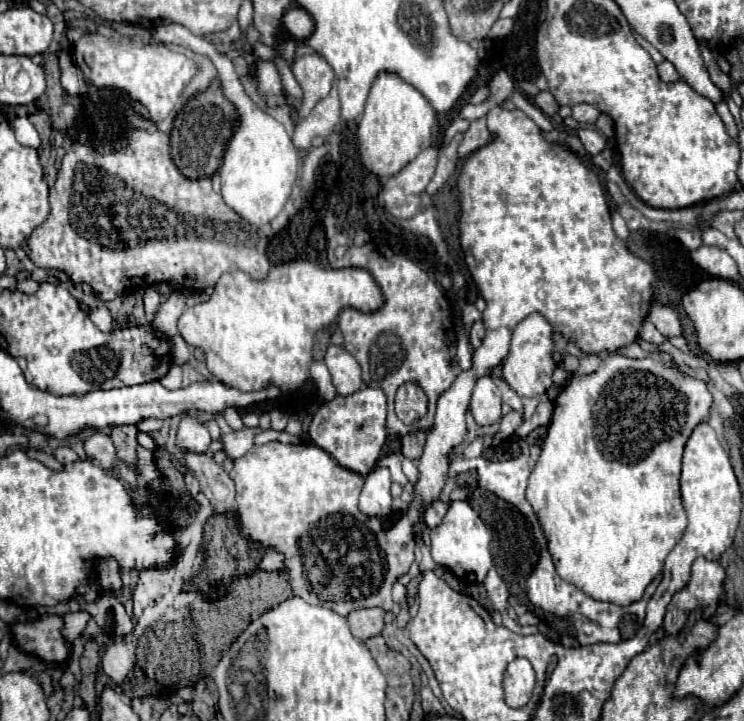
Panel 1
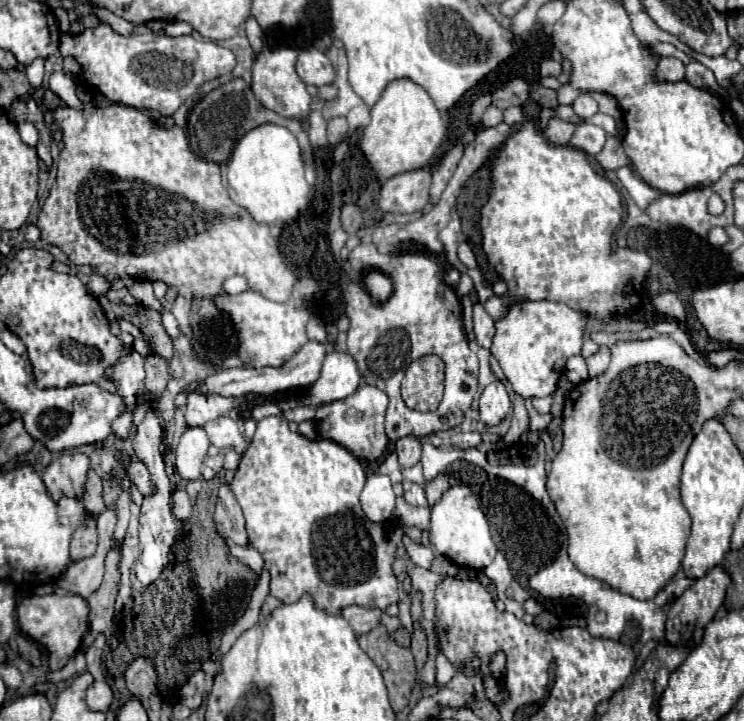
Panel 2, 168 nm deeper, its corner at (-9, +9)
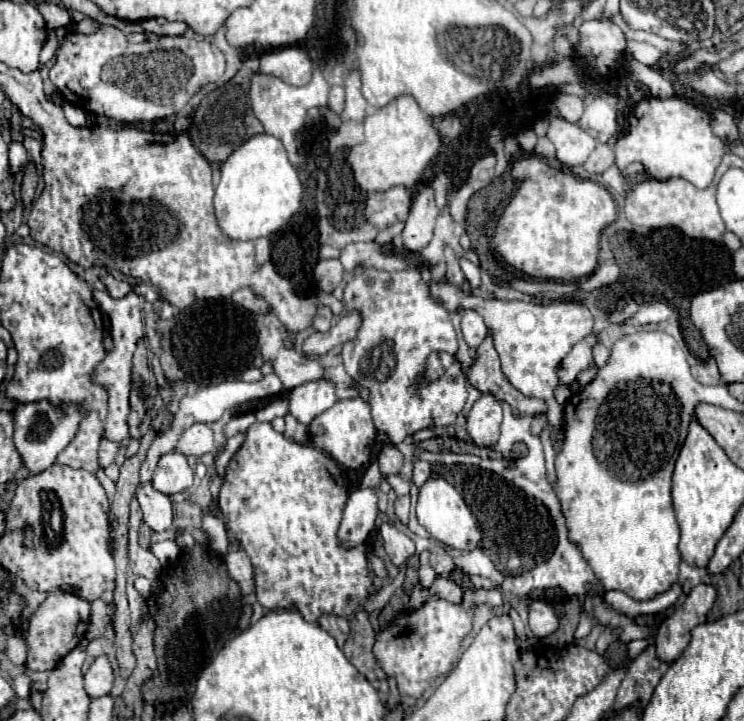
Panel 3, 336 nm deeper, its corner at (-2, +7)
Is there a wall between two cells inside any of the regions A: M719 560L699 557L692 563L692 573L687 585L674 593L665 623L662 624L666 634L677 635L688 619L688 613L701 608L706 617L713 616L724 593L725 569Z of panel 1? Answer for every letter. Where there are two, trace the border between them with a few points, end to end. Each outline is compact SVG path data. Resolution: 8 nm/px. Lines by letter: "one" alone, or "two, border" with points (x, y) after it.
A: one

